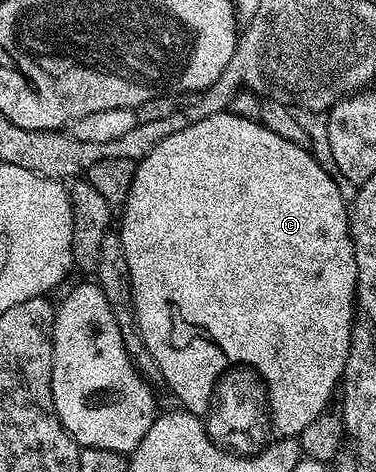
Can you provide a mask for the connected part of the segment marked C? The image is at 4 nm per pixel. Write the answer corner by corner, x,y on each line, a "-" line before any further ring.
226,109
218,115
203,117
203,121
195,121
195,125
179,129
179,133
171,133
167,141
159,141
159,145
155,145
155,149
151,149
151,153
147,153
147,157
137,163
131,193
120,212
119,229
123,253
126,254
130,270
135,317
138,318
143,343
154,358
163,383
173,390
174,397
181,402
178,404
184,410
198,417
204,416
212,401
217,380
237,364
254,366
261,368
265,378
269,379
268,414
272,426
277,426
282,436
297,437
329,406
345,374
355,326
353,311
355,315
357,302
357,266
353,238
349,232
349,207
347,199
341,196
342,184
320,167
309,147
300,147
279,137
279,133
271,133
271,129
267,129
256,118
244,119
231,112

